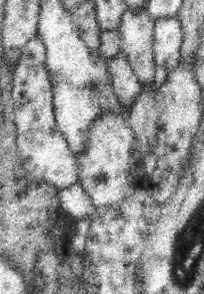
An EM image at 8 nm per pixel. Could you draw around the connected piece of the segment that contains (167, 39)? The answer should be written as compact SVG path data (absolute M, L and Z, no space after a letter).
M177 16L152 18L154 27L155 85L160 85L180 62L183 30Z

